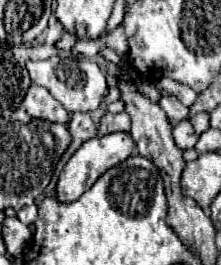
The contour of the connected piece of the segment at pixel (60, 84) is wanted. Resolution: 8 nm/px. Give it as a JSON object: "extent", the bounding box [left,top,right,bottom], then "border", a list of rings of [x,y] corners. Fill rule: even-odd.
{"extent":[26,55,108,113],"border":[[[54,55],[54,57],[44,59],[44,61],[28,61],[26,69],[30,73],[32,83],[46,87],[50,91],[50,95],[54,99],[58,99],[68,113],[94,111],[94,109],[100,107],[102,99],[108,93],[106,75],[102,73],[102,69],[94,61],[84,59],[84,57],[76,57],[76,59],[66,57],[66,59],[62,59],[62,57]]]}

